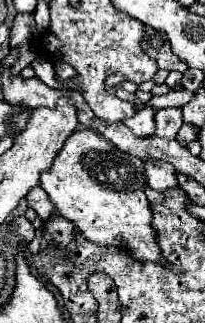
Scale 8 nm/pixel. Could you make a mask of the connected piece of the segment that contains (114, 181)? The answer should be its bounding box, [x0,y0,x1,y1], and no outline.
[41,129,167,263]

